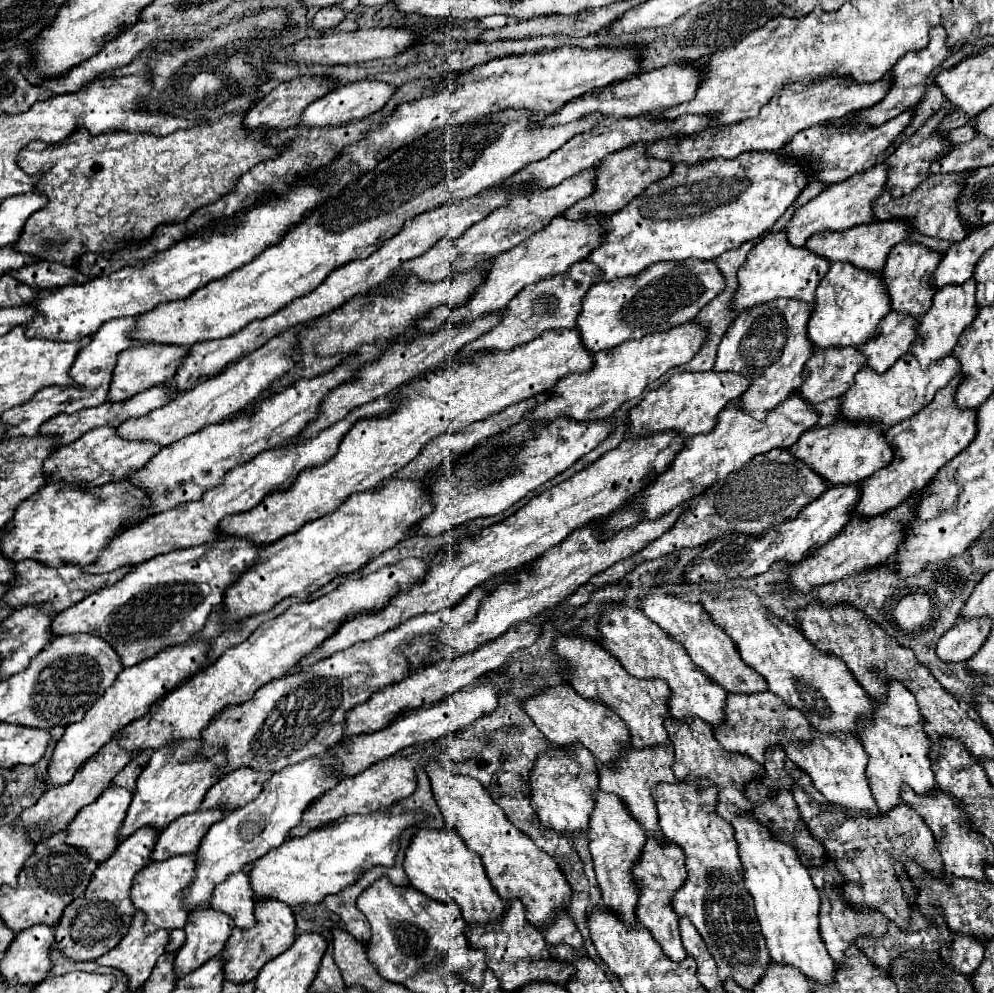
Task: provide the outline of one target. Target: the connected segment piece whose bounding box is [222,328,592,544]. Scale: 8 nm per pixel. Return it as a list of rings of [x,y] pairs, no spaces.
[[[572,328],[572,330],[550,330],[550,332],[544,332],[542,336],[530,340],[530,344],[516,346],[516,348],[510,350],[510,352],[486,352],[486,354],[480,354],[480,356],[470,356],[470,360],[460,360],[458,364],[450,364],[450,366],[448,366],[446,370],[442,370],[442,372],[430,372],[430,376],[422,376],[420,380],[414,380],[414,382],[406,384],[404,388],[400,388],[400,392],[402,392],[402,396],[404,396],[406,400],[402,400],[402,404],[398,406],[398,410],[396,410],[394,414],[390,414],[390,416],[386,416],[386,418],[358,420],[358,424],[354,424],[354,428],[342,438],[342,444],[340,444],[340,448],[338,448],[338,452],[336,452],[336,456],[334,456],[328,464],[324,464],[322,468],[308,468],[306,472],[300,472],[298,478],[296,478],[296,482],[294,482],[294,486],[292,486],[290,490],[286,490],[286,492],[272,492],[270,496],[266,496],[266,500],[262,500],[262,504],[258,504],[258,508],[252,508],[250,512],[244,512],[244,514],[240,514],[240,516],[226,516],[226,520],[222,520],[222,532],[224,532],[224,536],[248,536],[248,540],[254,540],[256,544],[272,544],[274,540],[296,532],[296,530],[302,528],[304,524],[308,524],[308,522],[312,522],[312,520],[318,520],[318,518],[322,518],[322,516],[334,512],[334,510],[338,508],[338,504],[342,504],[342,500],[346,500],[350,494],[376,488],[382,480],[388,480],[388,478],[394,476],[398,470],[402,470],[408,462],[412,462],[412,460],[422,452],[422,448],[424,448],[430,440],[434,440],[434,438],[438,438],[438,436],[442,436],[442,434],[446,434],[446,432],[462,432],[466,426],[470,426],[470,424],[474,424],[474,422],[480,422],[480,420],[486,420],[488,416],[502,412],[502,410],[508,408],[510,404],[518,404],[518,402],[522,402],[522,400],[534,398],[534,396],[538,396],[538,394],[550,390],[558,378],[562,378],[562,376],[566,376],[566,374],[570,374],[570,372],[586,372],[590,366],[592,366],[592,356],[590,356],[590,352],[588,352],[586,348],[582,348],[578,330]]]

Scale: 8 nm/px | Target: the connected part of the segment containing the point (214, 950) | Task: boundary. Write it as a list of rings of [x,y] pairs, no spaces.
[[[200,906],[190,912],[190,918],[184,928],[186,942],[178,950],[174,962],[176,976],[186,976],[190,970],[198,968],[206,960],[222,952],[232,928],[234,920],[210,906]]]

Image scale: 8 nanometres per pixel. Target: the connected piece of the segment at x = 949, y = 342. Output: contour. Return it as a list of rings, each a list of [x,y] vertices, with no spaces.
[[[972,278],[964,284],[944,286],[944,288],[936,290],[930,310],[918,322],[918,328],[920,328],[918,338],[910,346],[910,354],[920,362],[922,368],[928,368],[932,362],[948,356],[952,352],[952,348],[956,346],[958,336],[962,334],[962,330],[974,320],[974,316],[978,312],[974,292],[976,292],[976,284],[974,284]]]

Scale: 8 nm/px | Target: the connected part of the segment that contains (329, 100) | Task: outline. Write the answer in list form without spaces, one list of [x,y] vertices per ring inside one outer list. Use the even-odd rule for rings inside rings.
[[[362,80],[362,82],[354,82],[342,88],[336,88],[334,92],[326,94],[324,98],[318,98],[316,102],[312,102],[304,114],[300,116],[298,126],[304,128],[328,128],[328,126],[344,126],[350,124],[354,120],[362,120],[378,110],[384,108],[384,104],[390,100],[390,96],[394,94],[394,86],[384,84],[384,82],[370,82],[370,80]]]

